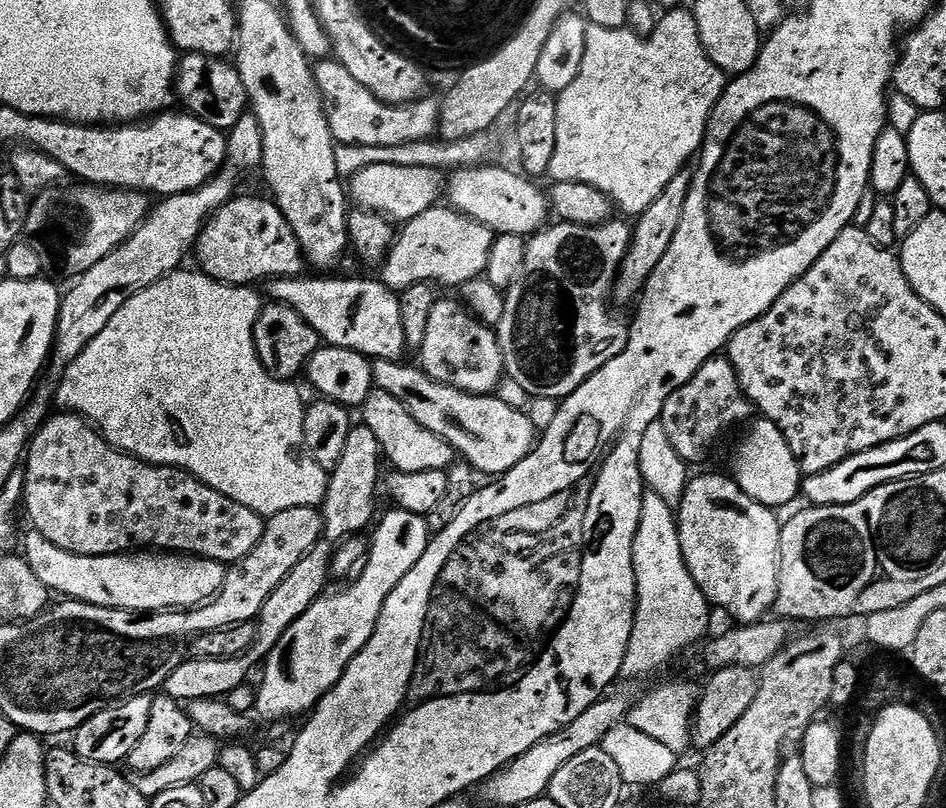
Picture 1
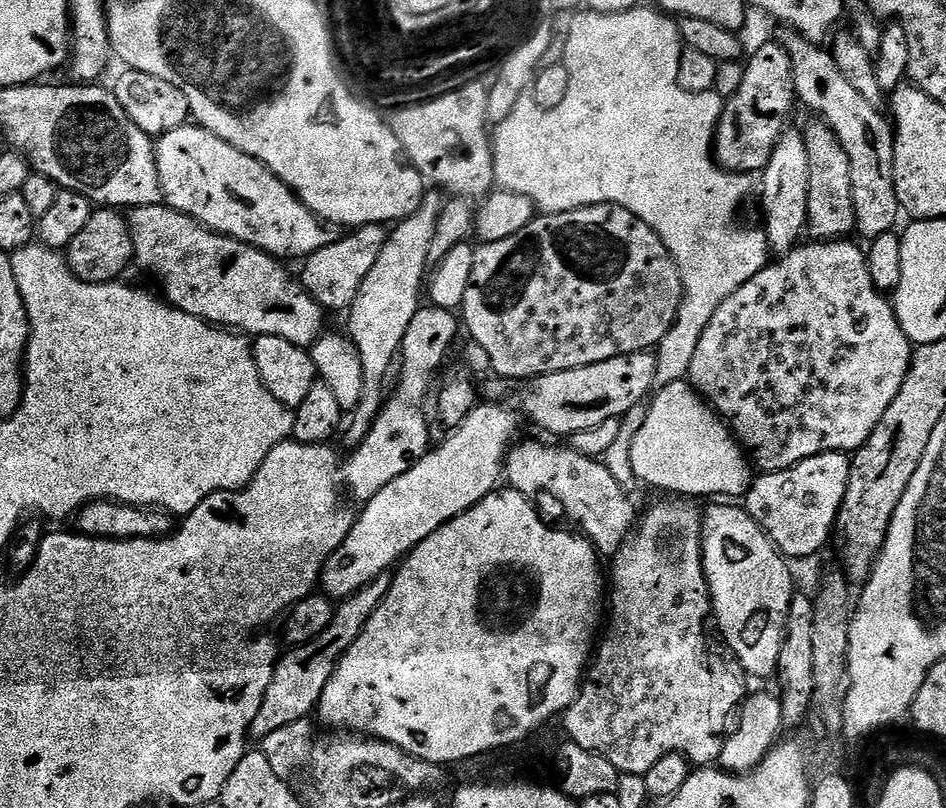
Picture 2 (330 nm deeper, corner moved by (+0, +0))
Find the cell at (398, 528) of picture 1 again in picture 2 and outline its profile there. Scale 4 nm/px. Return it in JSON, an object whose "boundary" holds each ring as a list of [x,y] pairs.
{"boundary":[[[477,403],[453,436],[435,445],[406,474],[398,474],[361,507],[346,542],[324,564],[320,574],[323,595],[336,602],[353,596],[379,576],[391,573],[430,534],[497,491],[515,436],[516,416],[510,409]]]}

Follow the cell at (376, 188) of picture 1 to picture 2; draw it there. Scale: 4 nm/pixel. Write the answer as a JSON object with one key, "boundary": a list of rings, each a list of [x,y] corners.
{"boundary":[[[189,122],[159,137],[155,145],[160,189],[164,191],[163,203],[169,208],[194,218],[199,224],[204,224],[215,232],[221,232],[223,236],[229,236],[238,242],[246,242],[258,250],[269,252],[271,256],[284,262],[303,261],[332,243],[334,236],[333,233],[328,233],[331,232],[329,225],[319,216],[315,216],[292,193],[290,186],[286,186],[286,182],[278,179],[262,162],[230,146],[230,142],[218,138],[213,132]]]}

